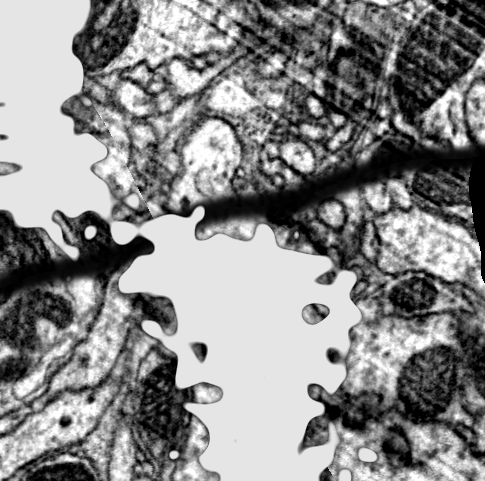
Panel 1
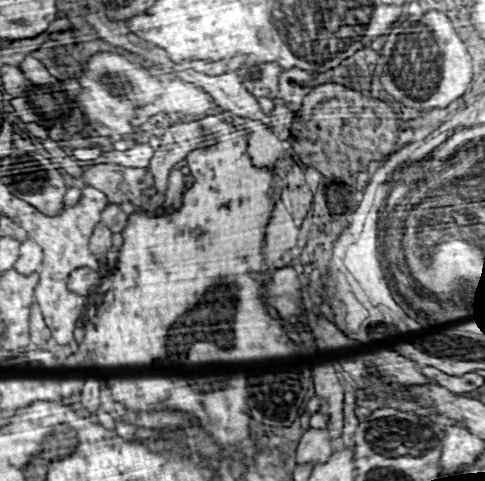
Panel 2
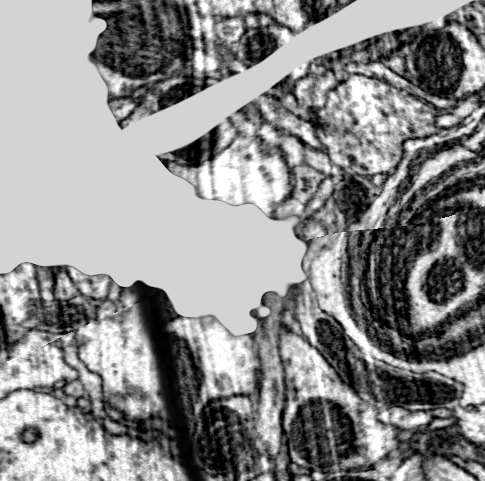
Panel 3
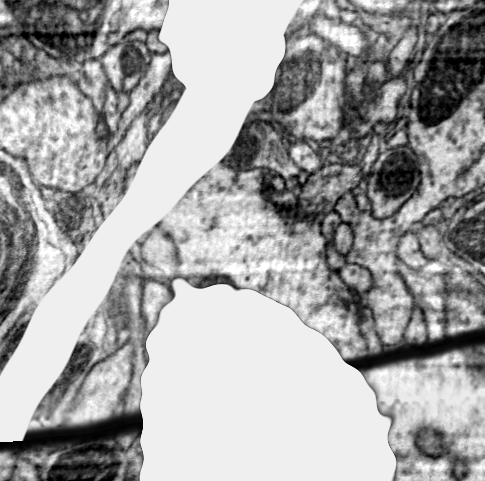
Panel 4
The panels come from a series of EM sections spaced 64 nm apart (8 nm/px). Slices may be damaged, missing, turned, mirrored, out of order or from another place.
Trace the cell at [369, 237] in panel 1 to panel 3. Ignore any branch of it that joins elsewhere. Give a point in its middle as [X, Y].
[64, 289]

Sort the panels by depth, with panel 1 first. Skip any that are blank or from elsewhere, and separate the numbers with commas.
1, 2, 4, 3

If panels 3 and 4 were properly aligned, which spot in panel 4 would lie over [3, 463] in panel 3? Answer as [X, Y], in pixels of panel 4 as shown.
[457, 478]

